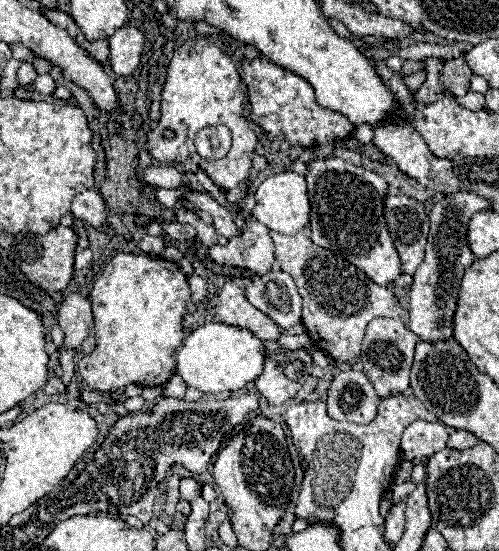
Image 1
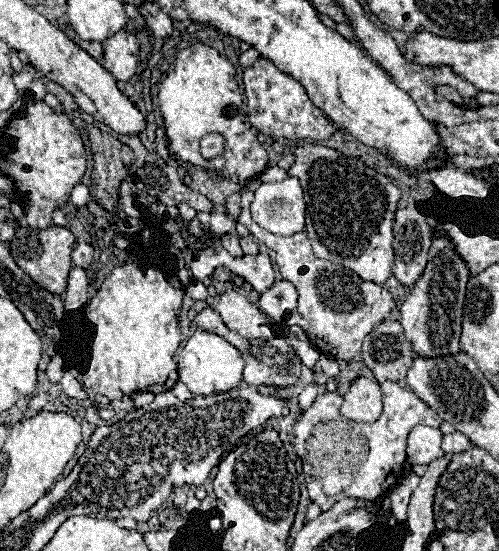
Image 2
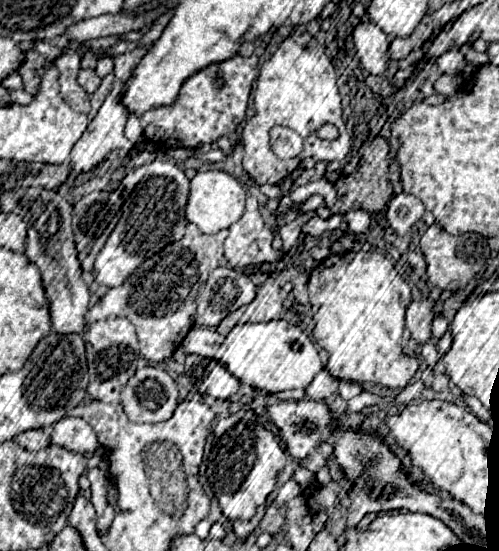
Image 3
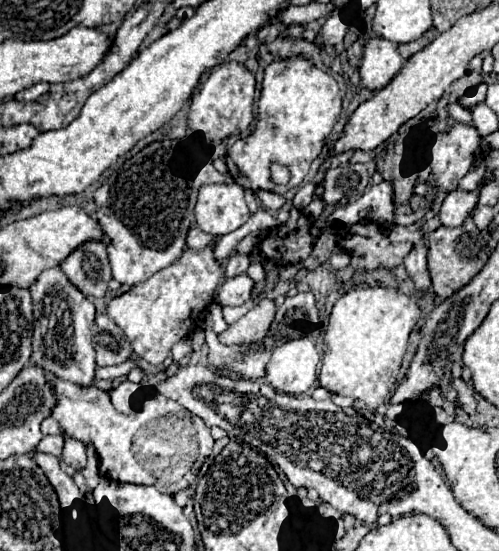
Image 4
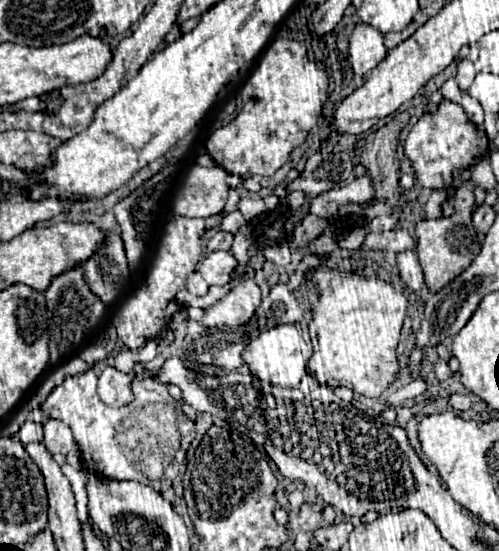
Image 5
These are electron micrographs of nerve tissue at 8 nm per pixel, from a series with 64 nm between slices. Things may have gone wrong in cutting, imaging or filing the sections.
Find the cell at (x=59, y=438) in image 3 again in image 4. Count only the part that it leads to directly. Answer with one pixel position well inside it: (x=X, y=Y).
(x=74, y=452)

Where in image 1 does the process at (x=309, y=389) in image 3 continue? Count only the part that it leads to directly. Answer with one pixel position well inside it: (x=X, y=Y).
(x=175, y=388)

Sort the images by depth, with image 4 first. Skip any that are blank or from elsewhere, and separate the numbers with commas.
4, 5, 2, 1, 3

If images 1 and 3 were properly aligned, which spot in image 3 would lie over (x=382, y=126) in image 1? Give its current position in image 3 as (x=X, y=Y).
(x=116, y=126)

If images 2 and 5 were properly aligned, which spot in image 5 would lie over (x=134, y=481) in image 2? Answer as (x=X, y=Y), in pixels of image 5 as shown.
(x=355, y=475)

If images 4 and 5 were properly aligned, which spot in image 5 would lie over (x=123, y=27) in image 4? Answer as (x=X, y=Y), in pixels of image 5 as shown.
(x=133, y=35)

